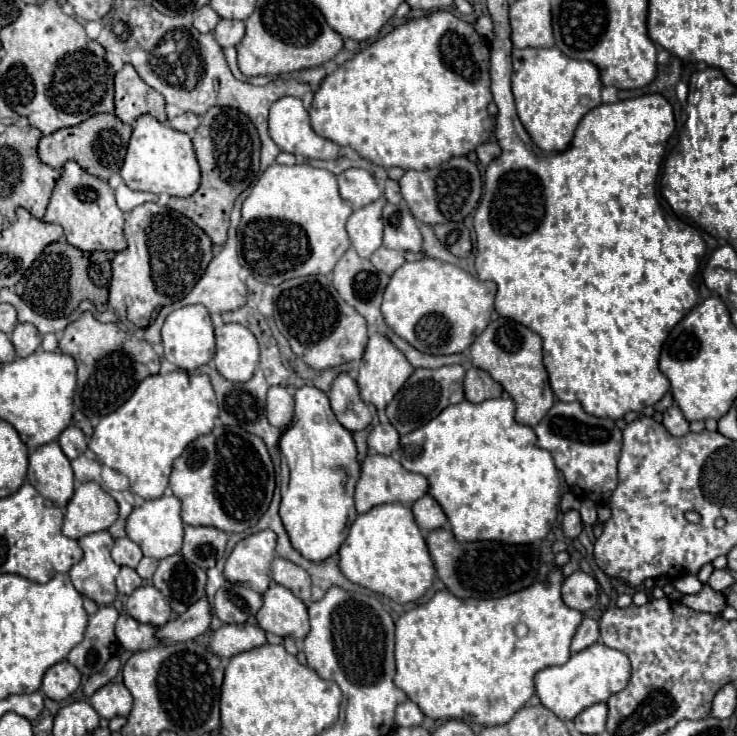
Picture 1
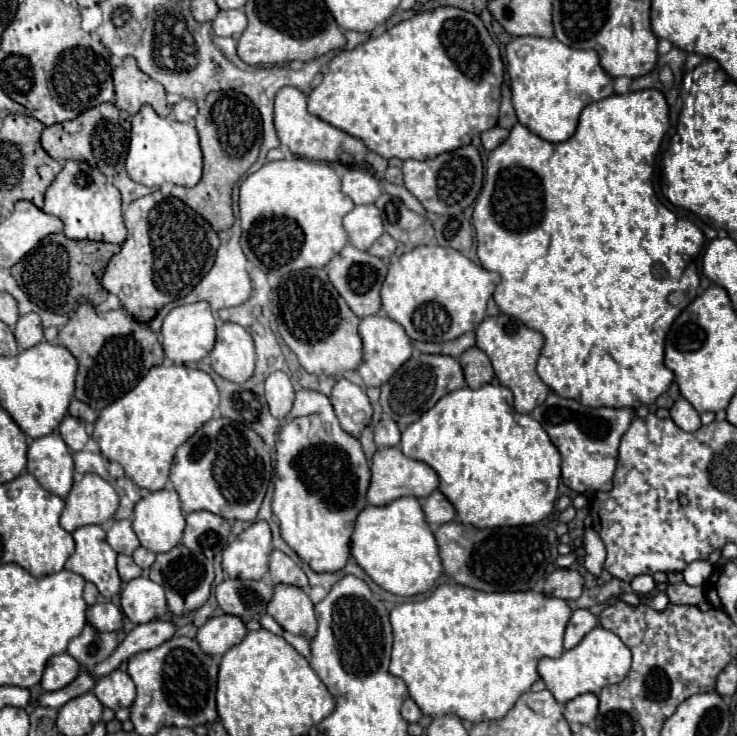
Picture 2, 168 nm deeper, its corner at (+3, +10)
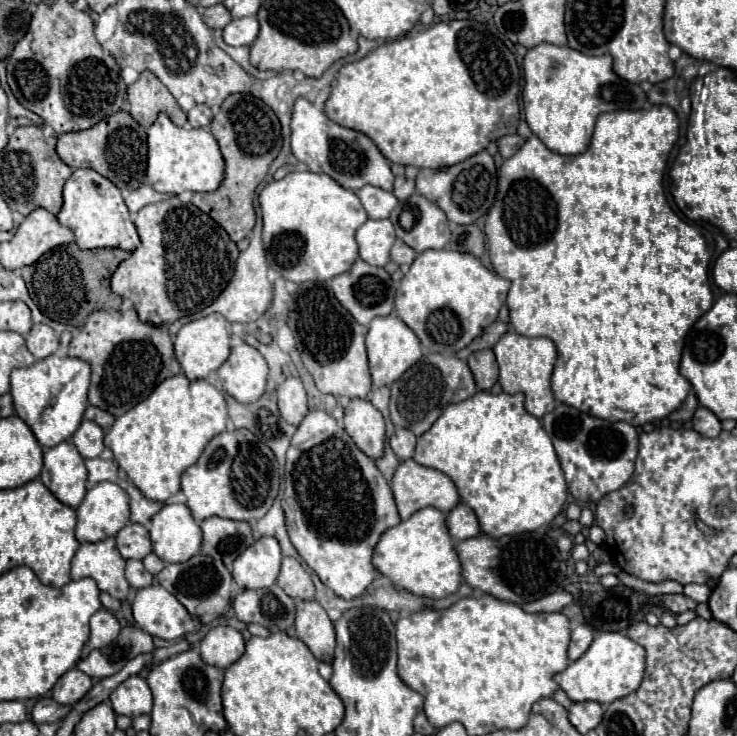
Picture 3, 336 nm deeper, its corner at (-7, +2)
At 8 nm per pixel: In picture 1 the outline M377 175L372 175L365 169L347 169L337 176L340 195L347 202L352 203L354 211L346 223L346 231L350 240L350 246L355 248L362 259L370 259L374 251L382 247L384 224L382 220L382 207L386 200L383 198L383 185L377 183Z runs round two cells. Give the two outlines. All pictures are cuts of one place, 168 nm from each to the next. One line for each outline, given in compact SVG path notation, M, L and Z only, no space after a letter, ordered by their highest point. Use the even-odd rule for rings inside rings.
M347 169L337 176L340 195L352 203L354 210L366 207L383 197L383 185L376 178L365 169Z
M382 197L353 211L346 223L346 231L350 246L355 248L362 259L370 259L374 251L382 247L384 224L382 220L382 207L386 200Z

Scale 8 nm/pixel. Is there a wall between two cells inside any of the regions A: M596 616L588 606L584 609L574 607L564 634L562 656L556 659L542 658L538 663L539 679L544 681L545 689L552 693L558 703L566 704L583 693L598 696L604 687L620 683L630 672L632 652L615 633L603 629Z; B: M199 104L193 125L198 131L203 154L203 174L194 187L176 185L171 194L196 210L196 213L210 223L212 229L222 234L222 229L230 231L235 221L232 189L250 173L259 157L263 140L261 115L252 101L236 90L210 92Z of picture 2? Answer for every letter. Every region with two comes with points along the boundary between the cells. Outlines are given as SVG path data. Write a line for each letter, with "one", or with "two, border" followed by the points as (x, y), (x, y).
A: two, border (598, 625), (594, 626), (574, 646), (564, 650)
B: one

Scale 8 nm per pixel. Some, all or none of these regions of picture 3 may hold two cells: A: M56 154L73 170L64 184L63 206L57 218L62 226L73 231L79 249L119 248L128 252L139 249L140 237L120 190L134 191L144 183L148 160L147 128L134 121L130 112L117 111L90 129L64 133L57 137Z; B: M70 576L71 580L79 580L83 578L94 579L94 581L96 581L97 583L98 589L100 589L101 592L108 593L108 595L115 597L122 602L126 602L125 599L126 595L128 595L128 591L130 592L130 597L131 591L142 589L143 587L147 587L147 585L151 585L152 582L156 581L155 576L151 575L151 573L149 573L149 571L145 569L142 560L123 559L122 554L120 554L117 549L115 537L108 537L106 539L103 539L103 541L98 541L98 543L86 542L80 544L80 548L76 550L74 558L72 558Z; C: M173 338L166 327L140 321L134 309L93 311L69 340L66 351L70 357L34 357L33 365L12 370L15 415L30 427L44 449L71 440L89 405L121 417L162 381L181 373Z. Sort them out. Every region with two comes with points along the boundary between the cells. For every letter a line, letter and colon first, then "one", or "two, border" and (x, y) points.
A: two, border (73, 170), (78, 167), (93, 168), (111, 180), (120, 189)
B: two, border (126, 560), (124, 576), (132, 590)
C: two, border (70, 357), (81, 358), (90, 368), (90, 382), (87, 390), (89, 404)

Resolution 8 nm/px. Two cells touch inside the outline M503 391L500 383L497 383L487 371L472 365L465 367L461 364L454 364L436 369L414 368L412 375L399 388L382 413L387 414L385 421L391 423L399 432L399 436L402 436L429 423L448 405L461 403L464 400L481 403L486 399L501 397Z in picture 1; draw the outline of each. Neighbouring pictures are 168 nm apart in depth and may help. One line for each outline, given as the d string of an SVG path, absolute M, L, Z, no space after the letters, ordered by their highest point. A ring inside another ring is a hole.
M461 364L436 369L414 368L407 382L399 388L393 400L387 404L387 408L382 412L383 415L387 414L387 418L384 418L385 421L395 427L399 436L411 433L414 429L426 425L448 405L466 400L464 394L465 375L466 367L461 366Z
M467 365L464 377L464 394L466 401L481 403L491 398L501 397L504 389L487 371Z

